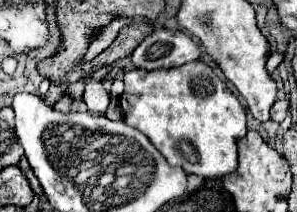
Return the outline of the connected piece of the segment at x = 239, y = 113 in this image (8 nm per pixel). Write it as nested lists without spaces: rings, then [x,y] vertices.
[[[191,61],[175,69],[131,69],[125,73],[125,91],[119,97],[125,123],[139,129],[171,167],[181,167],[187,175],[221,179],[237,169],[237,139],[247,133],[247,117],[239,99],[227,89],[219,75],[203,61]]]

